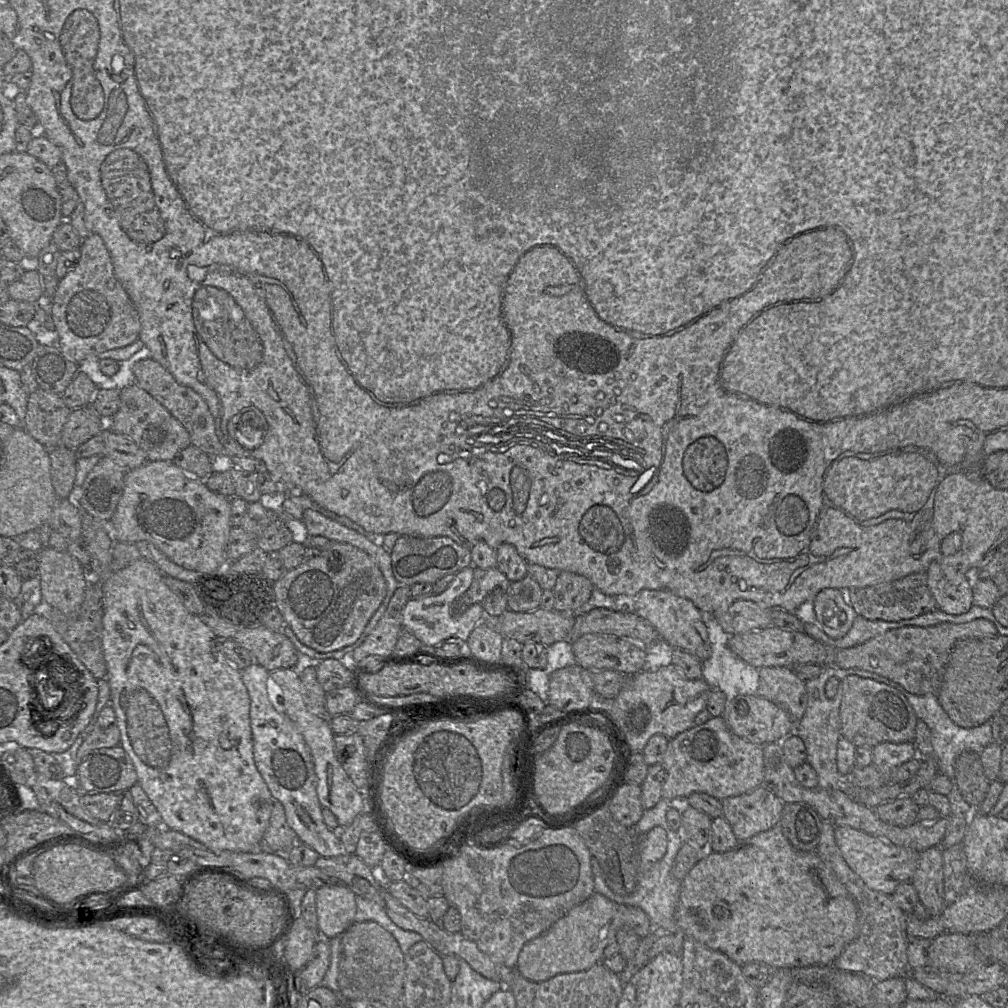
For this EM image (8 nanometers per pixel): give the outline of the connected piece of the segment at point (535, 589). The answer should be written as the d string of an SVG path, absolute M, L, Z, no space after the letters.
M531 576L511 582L506 591L508 609L514 612L528 612L539 608L543 589Z

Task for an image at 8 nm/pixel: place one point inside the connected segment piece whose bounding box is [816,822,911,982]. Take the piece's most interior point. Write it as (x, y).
(879, 951)

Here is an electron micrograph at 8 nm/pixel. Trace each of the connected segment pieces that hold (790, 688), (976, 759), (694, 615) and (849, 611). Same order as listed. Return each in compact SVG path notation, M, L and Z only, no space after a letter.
M789 667L760 668L757 695L785 710L798 722L807 709L806 683Z
M970 750L962 751L956 758L954 777L964 801L978 808L991 783L984 773L980 755Z
M642 590L635 597L634 613L650 623L661 637L674 649L683 650L701 662L711 656L706 618L693 602L670 590Z
M839 589L821 590L812 603L818 625L826 635L833 639L845 636L857 617L845 592Z

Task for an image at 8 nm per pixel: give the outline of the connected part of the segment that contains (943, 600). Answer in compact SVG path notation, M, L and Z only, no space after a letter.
M938 562L926 570L928 587L936 600L938 610L951 615L966 613L973 605L971 575L966 574L959 583L951 583Z

